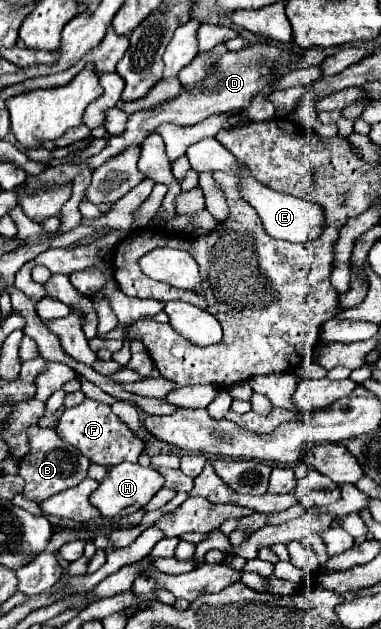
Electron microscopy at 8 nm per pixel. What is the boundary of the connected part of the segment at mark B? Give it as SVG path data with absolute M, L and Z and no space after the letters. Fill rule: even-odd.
M30 425L28 437L30 437L30 451L20 461L20 475L26 481L26 487L24 487L24 493L22 493L24 497L40 503L42 499L48 499L50 495L54 495L62 489L70 489L70 487L78 485L86 477L90 461L76 447L64 443L54 429Z

